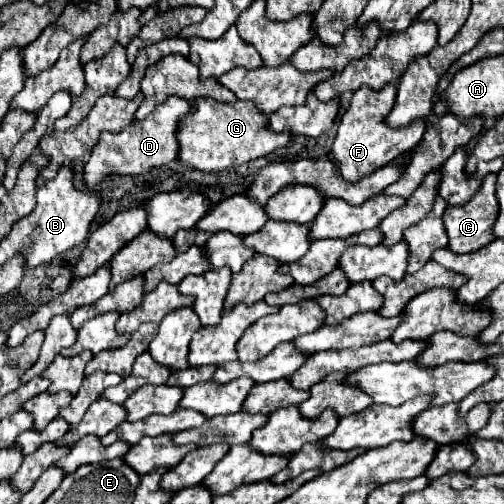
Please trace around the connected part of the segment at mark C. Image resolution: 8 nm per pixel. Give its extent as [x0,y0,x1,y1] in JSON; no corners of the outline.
[444,174,498,254]

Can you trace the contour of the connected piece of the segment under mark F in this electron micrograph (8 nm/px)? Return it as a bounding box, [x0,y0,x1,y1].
[332,86,426,184]

